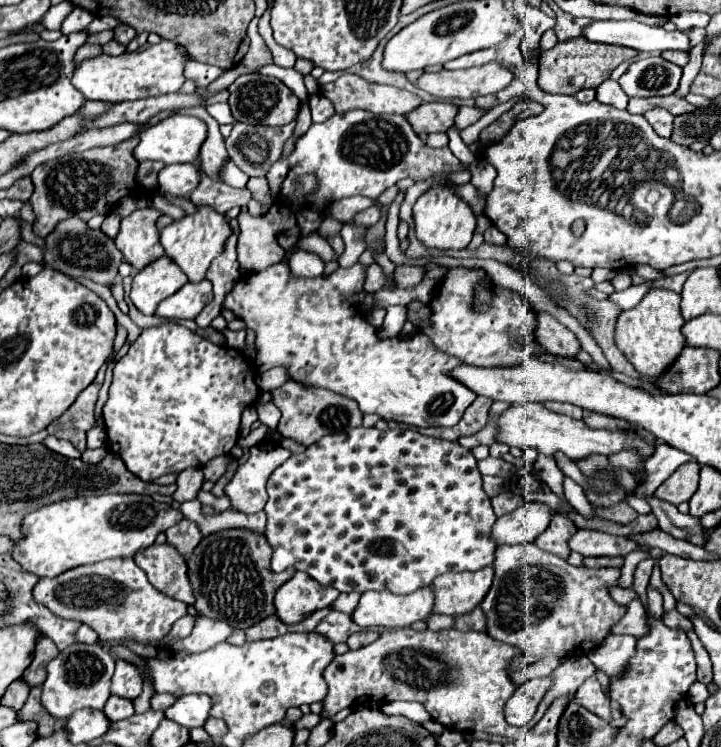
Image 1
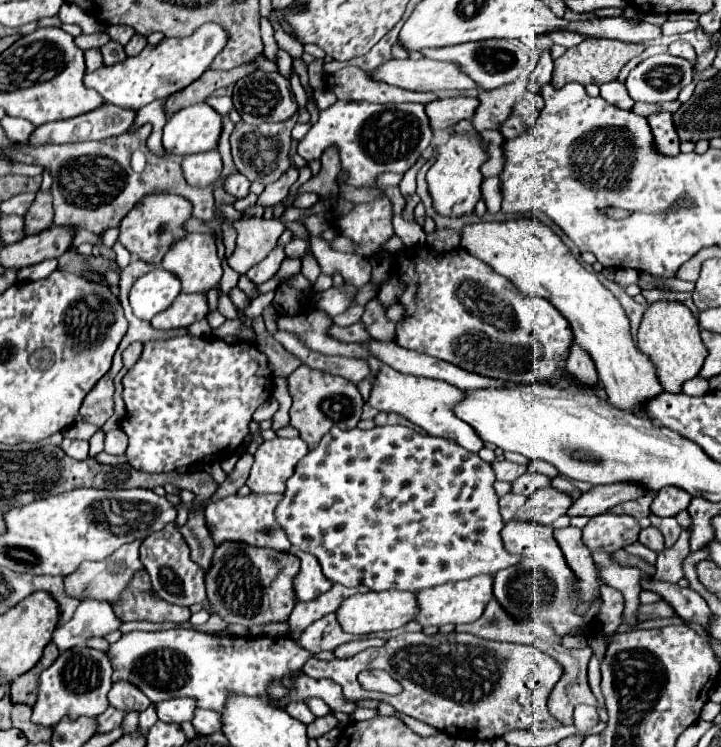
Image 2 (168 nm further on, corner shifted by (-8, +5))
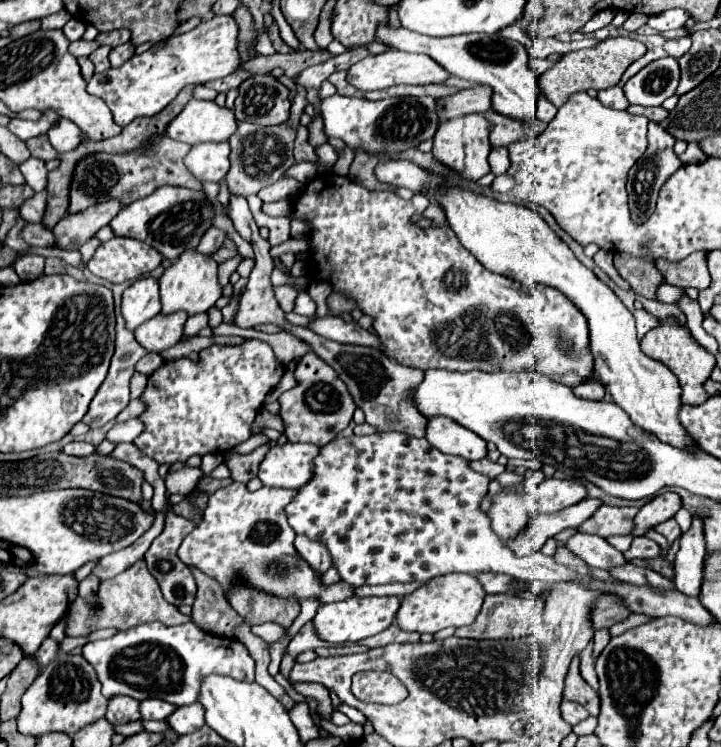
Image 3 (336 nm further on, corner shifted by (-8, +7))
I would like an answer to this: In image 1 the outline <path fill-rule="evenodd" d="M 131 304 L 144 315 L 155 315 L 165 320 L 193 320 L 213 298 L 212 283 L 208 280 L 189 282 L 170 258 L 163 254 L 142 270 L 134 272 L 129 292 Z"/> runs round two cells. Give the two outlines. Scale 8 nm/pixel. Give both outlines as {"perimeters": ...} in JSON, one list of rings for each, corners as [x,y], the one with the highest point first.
{"perimeters":[[[[163,254],[142,270],[134,272],[129,297],[131,304],[144,315],[154,315],[156,307],[187,284],[188,278]]],[[[208,280],[187,282],[178,292],[158,304],[154,315],[165,320],[193,320],[213,298],[212,283]]]]}

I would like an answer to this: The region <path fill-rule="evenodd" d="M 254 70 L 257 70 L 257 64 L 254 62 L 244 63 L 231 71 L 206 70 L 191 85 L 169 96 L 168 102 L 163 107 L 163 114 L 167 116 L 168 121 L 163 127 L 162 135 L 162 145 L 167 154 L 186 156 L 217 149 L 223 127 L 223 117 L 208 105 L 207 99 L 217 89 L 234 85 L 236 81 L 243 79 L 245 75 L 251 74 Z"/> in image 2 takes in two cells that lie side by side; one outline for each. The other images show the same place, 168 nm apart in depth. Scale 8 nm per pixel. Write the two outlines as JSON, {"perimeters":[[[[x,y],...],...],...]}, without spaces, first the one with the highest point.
{"perimeters":[[[[254,62],[244,63],[231,71],[206,70],[191,85],[169,96],[168,102],[164,104],[163,114],[169,116],[183,107],[189,107],[194,103],[205,101],[217,89],[234,85],[236,81],[243,79],[245,75],[251,74],[254,70],[257,70],[257,64],[254,64]]],[[[207,100],[183,107],[167,118],[162,135],[162,145],[167,154],[186,156],[218,148],[223,117],[208,105]]]]}

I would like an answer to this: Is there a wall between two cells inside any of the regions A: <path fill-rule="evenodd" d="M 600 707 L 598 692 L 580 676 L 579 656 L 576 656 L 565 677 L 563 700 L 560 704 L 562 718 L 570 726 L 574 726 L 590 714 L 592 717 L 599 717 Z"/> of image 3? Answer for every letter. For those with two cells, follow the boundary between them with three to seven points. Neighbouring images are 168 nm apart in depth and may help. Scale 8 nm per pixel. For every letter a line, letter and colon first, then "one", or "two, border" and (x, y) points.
A: two, border (563, 700), (573, 700), (581, 704), (590, 713)

